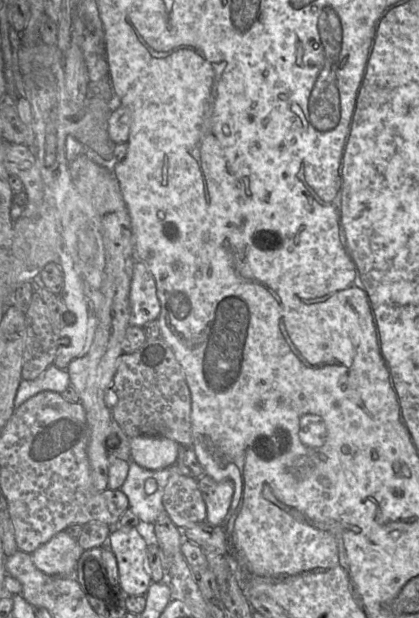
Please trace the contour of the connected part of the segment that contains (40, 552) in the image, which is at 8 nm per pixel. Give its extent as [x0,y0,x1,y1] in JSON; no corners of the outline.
[30,531,81,577]

